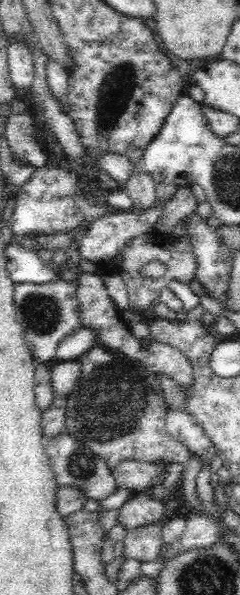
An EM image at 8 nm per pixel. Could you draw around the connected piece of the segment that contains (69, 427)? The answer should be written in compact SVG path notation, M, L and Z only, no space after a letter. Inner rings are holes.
M94 347L80 359L80 377L74 393L66 399L66 435L102 457L114 469L124 459L142 463L184 463L192 455L174 441L166 427L168 407L144 381L144 369L134 359L116 355L106 347ZM148 387L148 389L146 389Z

